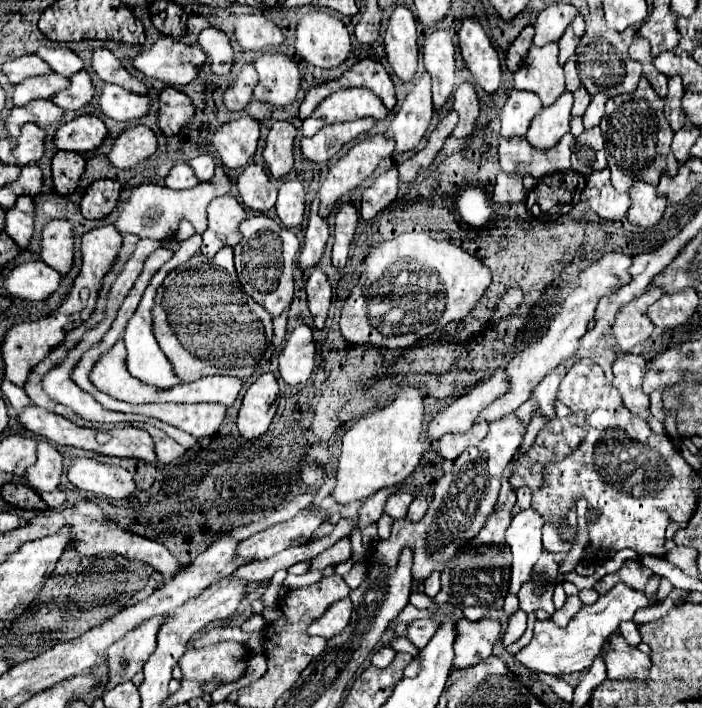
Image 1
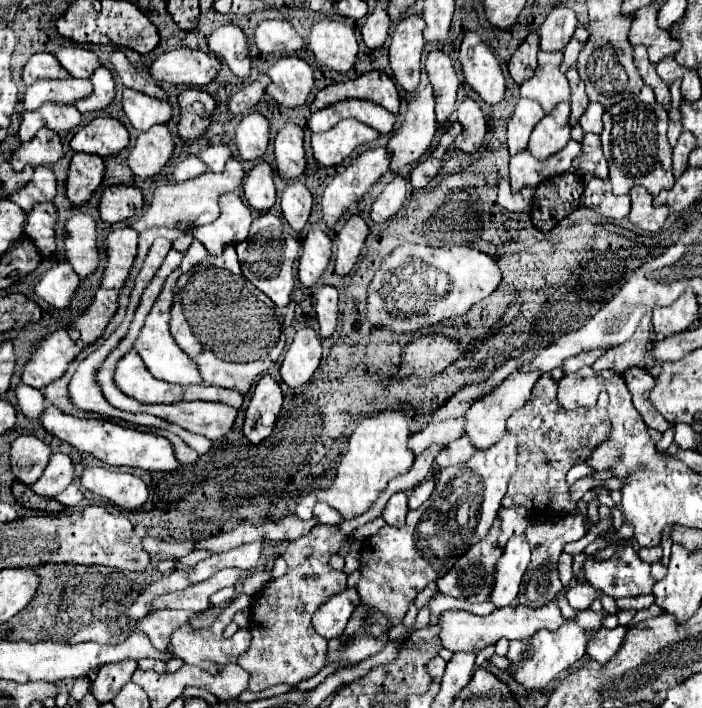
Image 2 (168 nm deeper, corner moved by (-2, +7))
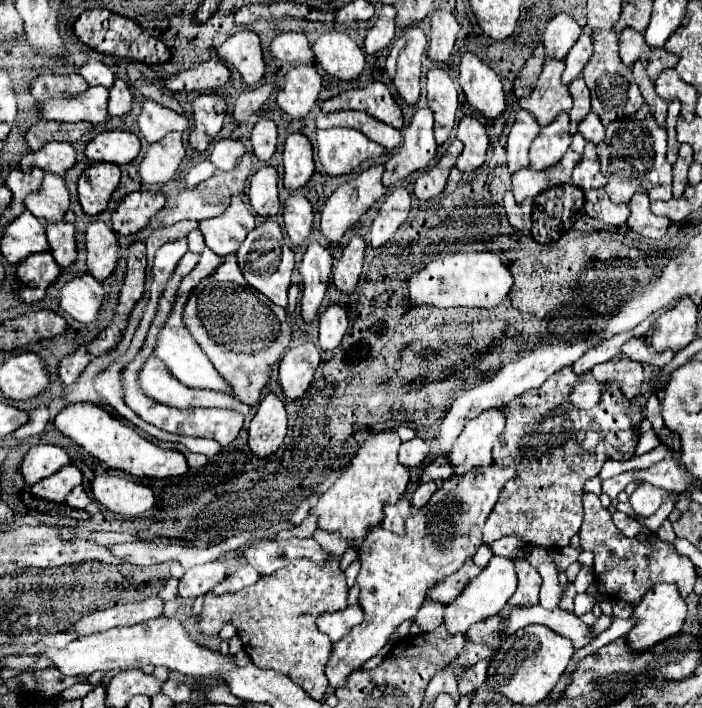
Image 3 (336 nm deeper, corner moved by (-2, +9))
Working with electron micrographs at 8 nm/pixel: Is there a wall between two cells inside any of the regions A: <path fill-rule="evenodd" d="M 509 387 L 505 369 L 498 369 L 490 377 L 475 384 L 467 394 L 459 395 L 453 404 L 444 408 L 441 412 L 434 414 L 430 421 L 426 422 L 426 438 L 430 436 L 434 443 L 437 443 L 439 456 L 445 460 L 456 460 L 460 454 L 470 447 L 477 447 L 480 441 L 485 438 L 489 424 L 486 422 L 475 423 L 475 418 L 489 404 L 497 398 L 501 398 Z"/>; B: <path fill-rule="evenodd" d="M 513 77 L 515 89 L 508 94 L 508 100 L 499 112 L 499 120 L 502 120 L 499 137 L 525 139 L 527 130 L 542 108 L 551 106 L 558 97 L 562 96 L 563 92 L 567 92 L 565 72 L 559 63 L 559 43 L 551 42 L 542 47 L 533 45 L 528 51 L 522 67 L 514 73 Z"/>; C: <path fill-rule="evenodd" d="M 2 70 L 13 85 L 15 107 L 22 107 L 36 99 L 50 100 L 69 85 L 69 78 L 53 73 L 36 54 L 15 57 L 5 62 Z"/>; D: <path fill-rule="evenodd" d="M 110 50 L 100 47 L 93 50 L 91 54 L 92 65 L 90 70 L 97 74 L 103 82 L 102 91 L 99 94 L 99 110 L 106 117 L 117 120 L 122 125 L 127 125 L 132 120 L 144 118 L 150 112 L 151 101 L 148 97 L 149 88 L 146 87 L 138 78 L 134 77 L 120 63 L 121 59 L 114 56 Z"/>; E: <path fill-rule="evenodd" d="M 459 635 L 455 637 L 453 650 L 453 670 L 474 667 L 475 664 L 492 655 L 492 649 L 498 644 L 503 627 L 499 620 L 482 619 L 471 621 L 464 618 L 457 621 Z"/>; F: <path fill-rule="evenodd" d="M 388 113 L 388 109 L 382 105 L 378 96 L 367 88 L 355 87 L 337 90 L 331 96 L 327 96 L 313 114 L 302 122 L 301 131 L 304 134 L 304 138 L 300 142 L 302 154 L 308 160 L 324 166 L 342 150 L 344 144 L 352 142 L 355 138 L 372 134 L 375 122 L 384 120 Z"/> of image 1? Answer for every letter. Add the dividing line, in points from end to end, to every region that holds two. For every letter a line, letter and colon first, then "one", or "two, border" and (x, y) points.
A: two, border (475, 423), (470, 429), (463, 432), (446, 433), (437, 443)
B: two, border (514, 89), (533, 91), (543, 106)
C: two, border (51, 72), (27, 77), (13, 85)
D: two, border (103, 83), (113, 83), (120, 85), (130, 92), (147, 95)
E: one
F: two, border (375, 121), (371, 117), (362, 117), (328, 123), (313, 135), (304, 137)

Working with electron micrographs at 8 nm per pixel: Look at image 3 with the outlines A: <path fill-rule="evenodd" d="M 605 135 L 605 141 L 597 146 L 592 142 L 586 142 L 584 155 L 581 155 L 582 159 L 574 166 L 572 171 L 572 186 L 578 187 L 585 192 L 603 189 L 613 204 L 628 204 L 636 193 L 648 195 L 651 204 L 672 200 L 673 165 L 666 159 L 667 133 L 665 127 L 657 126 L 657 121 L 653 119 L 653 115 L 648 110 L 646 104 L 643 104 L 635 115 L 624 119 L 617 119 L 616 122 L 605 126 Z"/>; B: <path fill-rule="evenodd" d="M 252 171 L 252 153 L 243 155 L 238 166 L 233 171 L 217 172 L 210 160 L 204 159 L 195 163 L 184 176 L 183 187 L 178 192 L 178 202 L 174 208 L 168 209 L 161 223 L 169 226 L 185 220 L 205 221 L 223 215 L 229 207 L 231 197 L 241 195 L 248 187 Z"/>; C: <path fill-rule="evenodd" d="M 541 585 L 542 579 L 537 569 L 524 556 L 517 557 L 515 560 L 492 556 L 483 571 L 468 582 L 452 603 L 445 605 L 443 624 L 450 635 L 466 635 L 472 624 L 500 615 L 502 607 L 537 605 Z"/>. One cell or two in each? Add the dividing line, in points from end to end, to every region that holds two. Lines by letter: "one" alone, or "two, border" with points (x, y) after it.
A: two, border (597, 146), (596, 153), (600, 171), (606, 179), (603, 188)
B: two, border (216, 172), (195, 187), (184, 188)
C: two, border (515, 560), (514, 569), (517, 582), (514, 592), (507, 599), (506, 603), (508, 606)

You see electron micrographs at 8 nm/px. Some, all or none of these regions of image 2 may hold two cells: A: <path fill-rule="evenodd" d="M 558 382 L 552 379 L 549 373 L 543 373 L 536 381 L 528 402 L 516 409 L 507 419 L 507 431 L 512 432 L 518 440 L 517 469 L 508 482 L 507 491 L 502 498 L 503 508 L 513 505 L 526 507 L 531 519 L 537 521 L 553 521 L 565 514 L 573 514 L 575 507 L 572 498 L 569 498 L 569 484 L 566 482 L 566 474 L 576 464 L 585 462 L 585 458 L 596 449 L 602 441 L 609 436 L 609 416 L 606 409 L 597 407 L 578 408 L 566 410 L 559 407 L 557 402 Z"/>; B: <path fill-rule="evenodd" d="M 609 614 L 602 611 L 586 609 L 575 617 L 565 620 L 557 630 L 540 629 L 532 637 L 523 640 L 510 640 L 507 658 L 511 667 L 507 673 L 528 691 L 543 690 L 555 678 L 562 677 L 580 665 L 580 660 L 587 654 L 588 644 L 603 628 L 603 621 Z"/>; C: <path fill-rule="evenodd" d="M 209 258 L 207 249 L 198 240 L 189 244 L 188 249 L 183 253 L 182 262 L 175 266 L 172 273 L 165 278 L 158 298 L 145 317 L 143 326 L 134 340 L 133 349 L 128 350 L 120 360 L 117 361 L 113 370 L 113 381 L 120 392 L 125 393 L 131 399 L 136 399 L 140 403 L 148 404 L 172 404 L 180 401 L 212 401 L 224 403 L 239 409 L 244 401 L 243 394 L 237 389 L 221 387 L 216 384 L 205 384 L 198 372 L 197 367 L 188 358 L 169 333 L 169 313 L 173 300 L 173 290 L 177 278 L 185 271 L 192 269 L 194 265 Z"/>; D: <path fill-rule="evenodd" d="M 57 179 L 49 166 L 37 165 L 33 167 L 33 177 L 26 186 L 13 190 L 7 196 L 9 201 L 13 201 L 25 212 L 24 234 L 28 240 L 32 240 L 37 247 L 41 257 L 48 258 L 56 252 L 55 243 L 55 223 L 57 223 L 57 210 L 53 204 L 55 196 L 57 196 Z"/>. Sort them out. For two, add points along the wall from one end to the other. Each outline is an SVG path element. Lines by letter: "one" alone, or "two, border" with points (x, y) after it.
A: one
B: one
C: two, border (133, 347), (144, 367), (156, 378), (180, 384), (202, 382)
D: two, border (52, 202), (37, 202), (25, 212)

